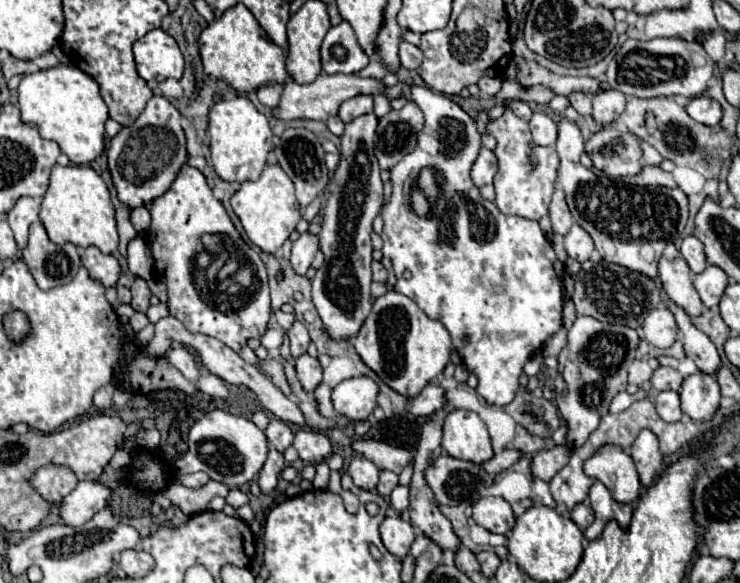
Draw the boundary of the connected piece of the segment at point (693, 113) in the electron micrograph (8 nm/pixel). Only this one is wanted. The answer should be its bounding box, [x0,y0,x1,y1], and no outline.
[686,96,722,126]

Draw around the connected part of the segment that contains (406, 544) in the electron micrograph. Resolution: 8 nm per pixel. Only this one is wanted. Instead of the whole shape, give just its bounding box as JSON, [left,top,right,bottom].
[380,516,416,558]

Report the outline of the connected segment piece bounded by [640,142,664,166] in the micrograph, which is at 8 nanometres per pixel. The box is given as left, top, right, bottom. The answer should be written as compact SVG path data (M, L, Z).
M642 142L640 144L642 146L642 150L644 150L644 158L642 158L642 162L646 164L646 166L660 166L660 162L664 160L648 142Z

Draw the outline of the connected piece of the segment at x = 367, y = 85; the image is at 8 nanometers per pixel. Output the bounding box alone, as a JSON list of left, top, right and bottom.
[272,74,384,120]

